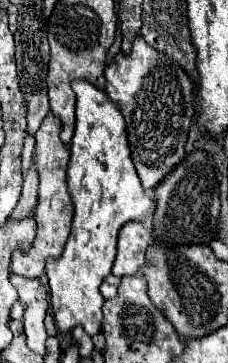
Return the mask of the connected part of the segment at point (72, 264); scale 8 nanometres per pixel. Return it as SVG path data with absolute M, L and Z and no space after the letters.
M86 80L72 82L72 90L78 98L76 132L72 136L68 162L68 192L74 204L74 218L64 252L58 260L48 260L46 274L56 328L72 332L76 326L82 326L88 334L100 334L104 298L98 288L112 270L118 230L126 222L144 220L154 210L154 200L144 194L140 186L130 158L126 124L118 106L108 100L106 92Z

